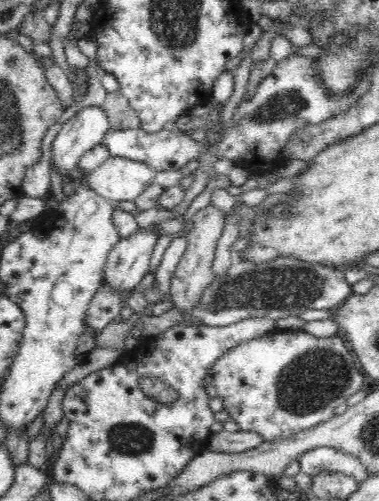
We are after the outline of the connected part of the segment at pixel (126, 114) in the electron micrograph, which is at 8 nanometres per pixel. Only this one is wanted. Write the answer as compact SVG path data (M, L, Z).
M120 90L112 93L106 93L102 110L106 113L110 122L111 130L120 130L127 128L140 128L138 114L130 107L129 100Z

